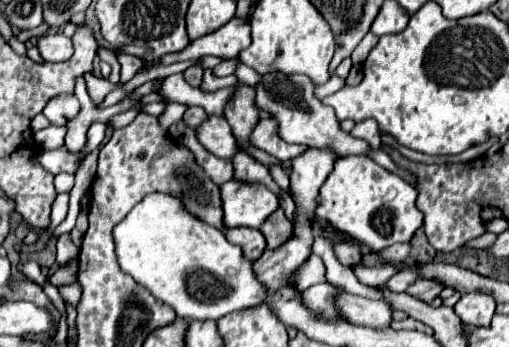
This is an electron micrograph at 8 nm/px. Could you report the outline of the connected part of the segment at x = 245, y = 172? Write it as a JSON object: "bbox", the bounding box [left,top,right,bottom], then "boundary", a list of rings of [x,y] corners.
{"bbox":[232,151,280,199],"boundary":[[[238,151],[238,155],[234,155],[232,163],[234,163],[234,179],[238,179],[238,181],[250,181],[250,183],[264,183],[280,199],[280,189],[274,183],[274,179],[270,179],[268,169],[262,163],[258,163],[256,159],[252,159],[250,153]]]}

